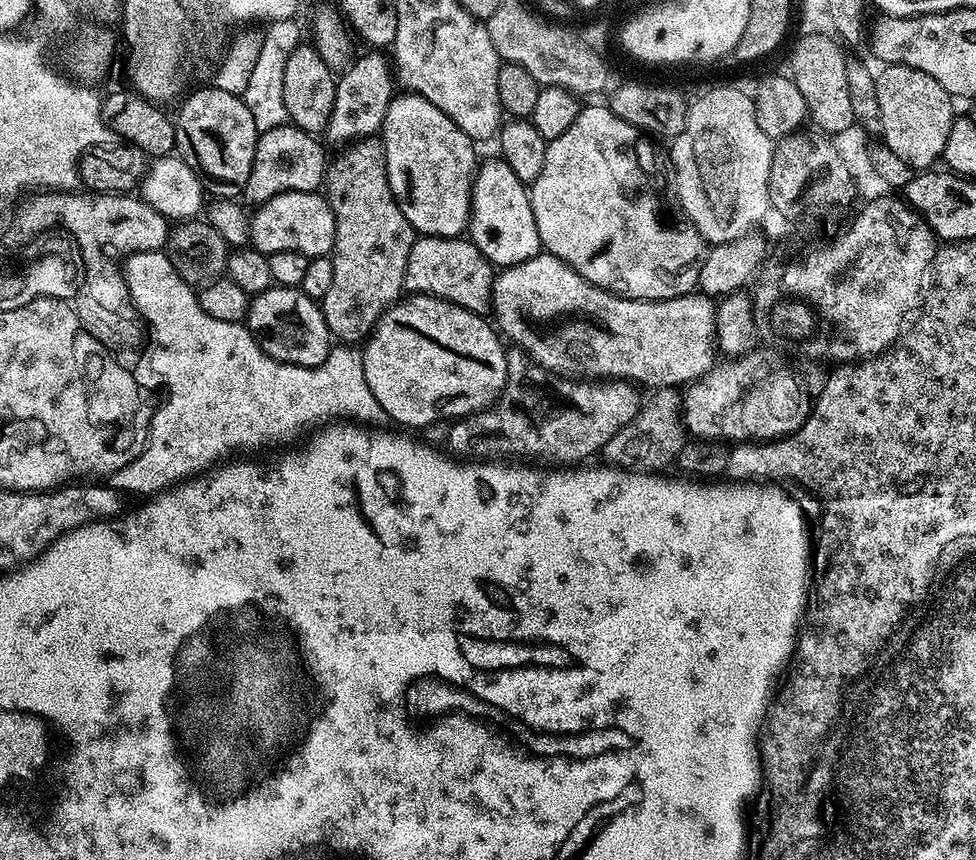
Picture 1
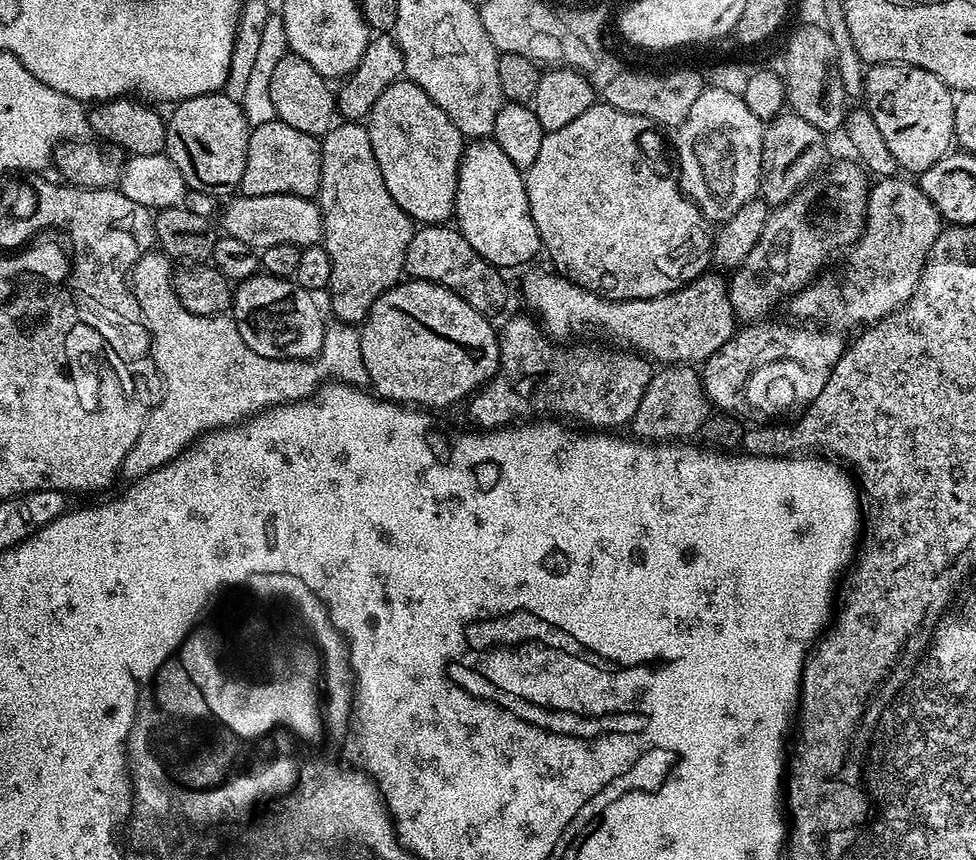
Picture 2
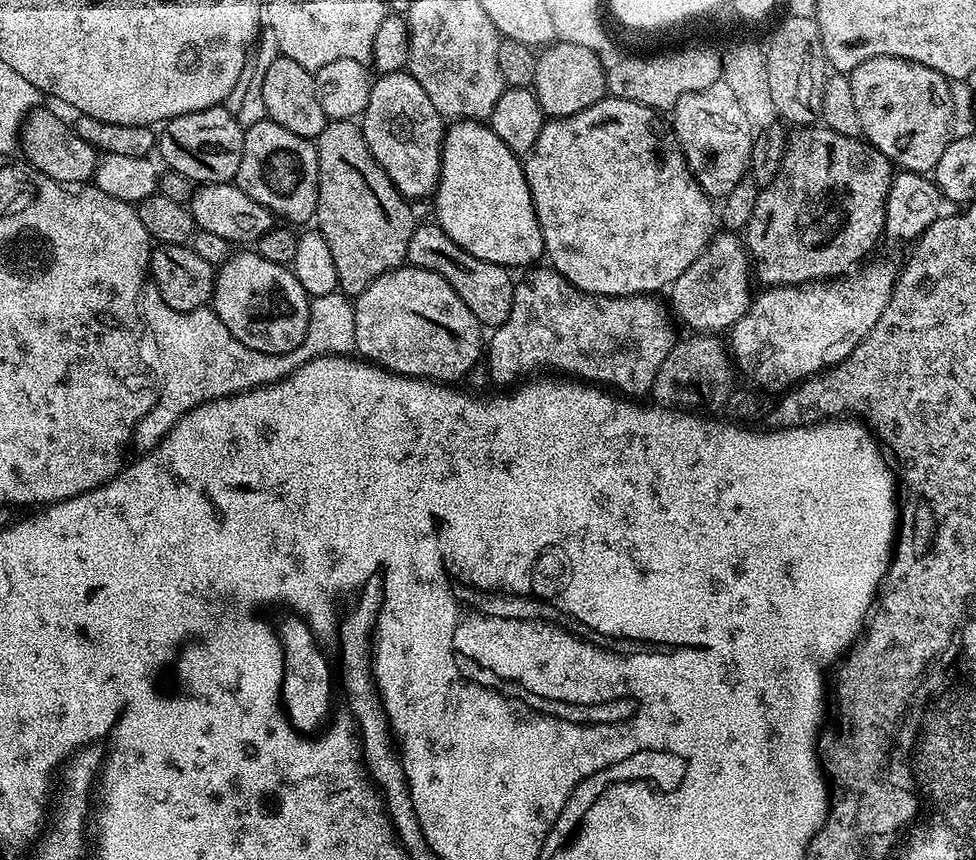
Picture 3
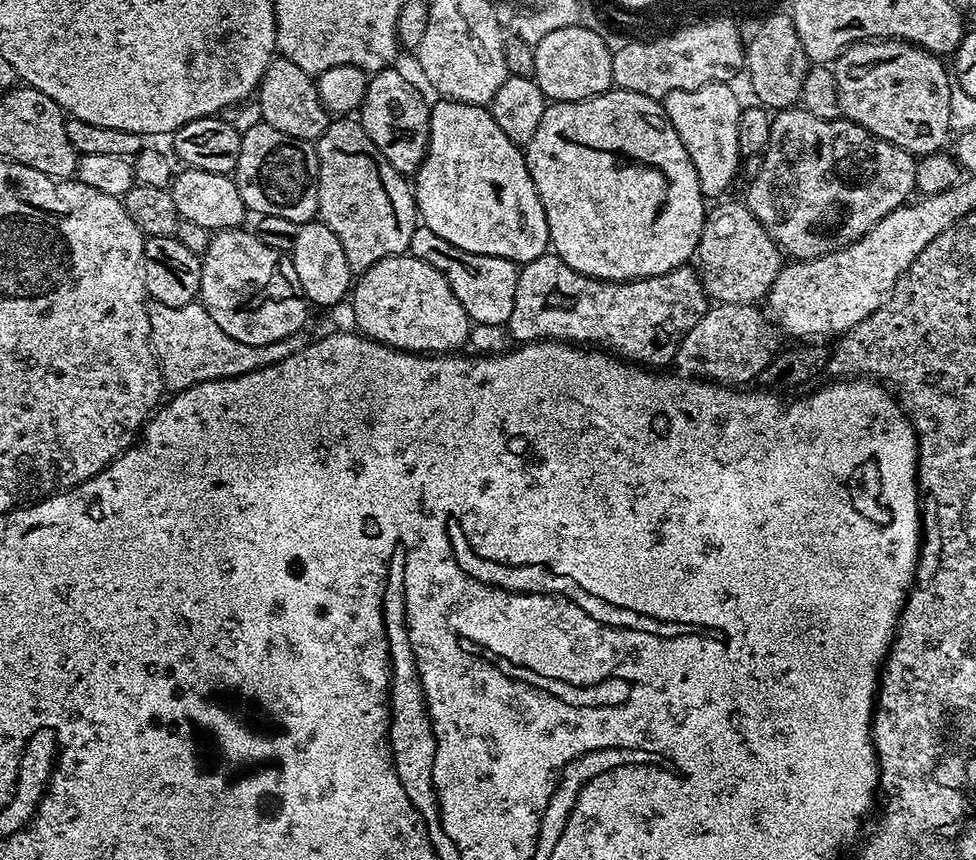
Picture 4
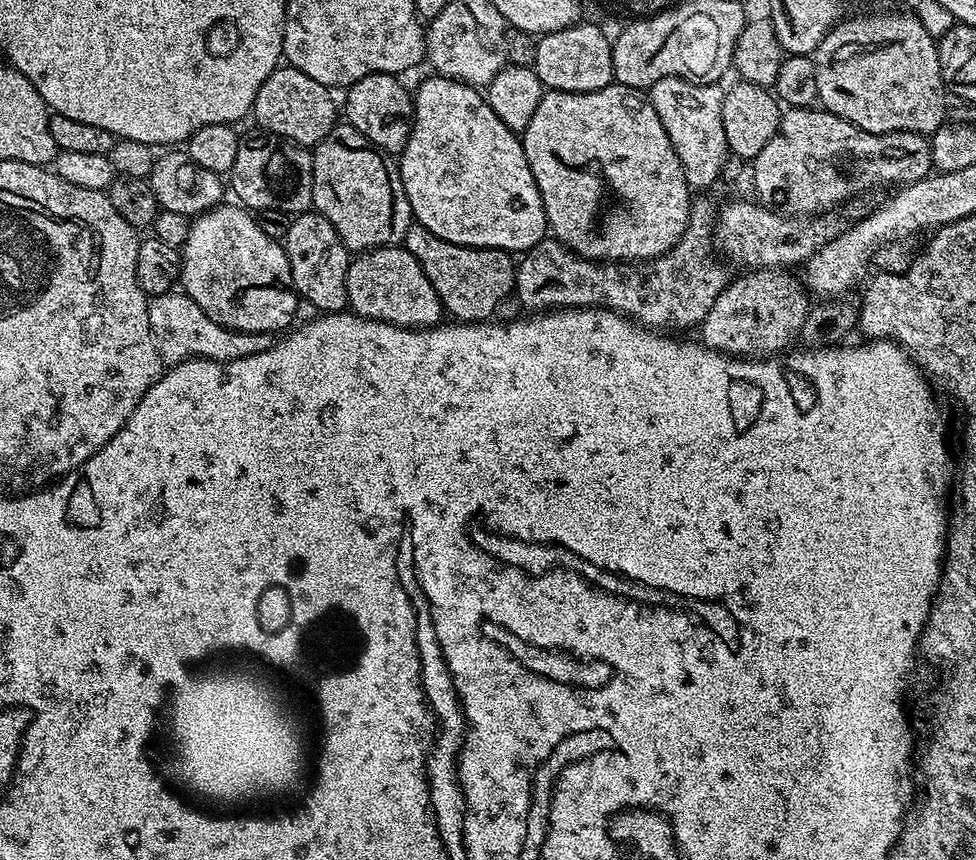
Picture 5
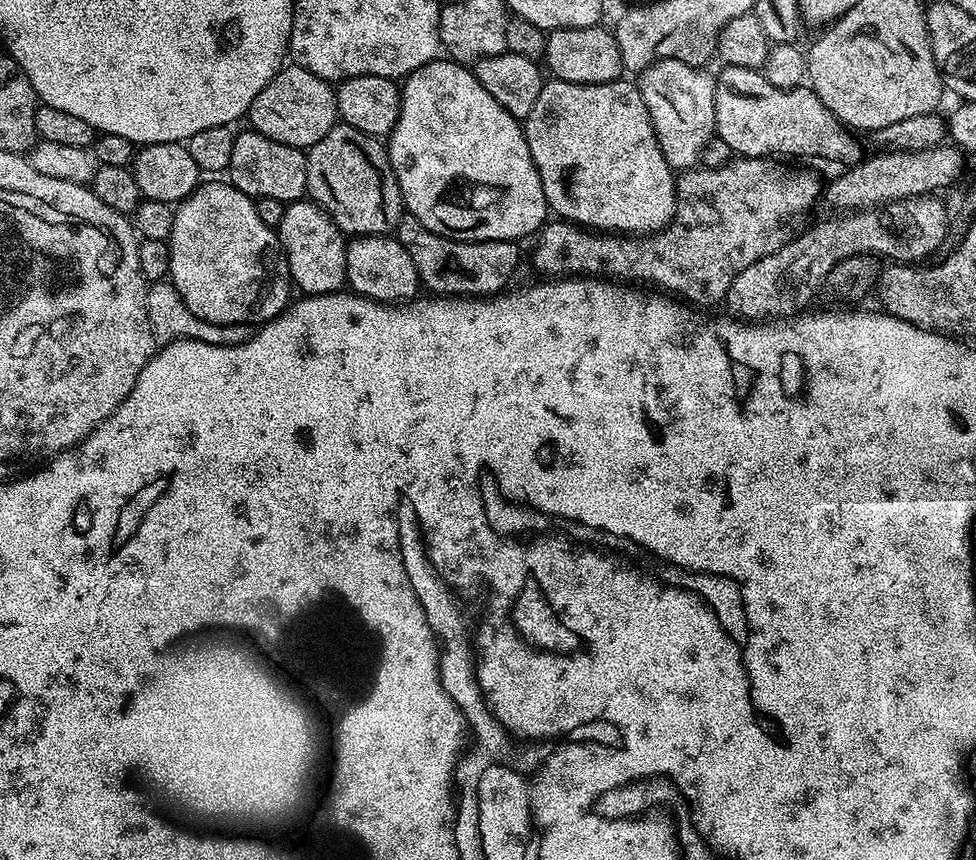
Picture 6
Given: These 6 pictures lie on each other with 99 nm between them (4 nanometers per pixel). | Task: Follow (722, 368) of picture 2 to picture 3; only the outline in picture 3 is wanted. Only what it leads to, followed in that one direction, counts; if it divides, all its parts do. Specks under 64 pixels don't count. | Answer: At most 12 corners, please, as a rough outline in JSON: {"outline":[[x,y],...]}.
{"outline":[[880,260],[765,287],[730,329],[751,368],[824,372],[874,330],[896,285]]}

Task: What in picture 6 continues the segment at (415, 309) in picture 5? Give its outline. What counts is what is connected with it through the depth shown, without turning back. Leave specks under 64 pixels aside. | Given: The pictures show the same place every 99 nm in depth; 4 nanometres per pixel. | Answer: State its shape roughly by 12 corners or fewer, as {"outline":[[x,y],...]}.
{"outline":[[395,235],[347,241],[346,284],[379,304],[407,302],[420,275]]}

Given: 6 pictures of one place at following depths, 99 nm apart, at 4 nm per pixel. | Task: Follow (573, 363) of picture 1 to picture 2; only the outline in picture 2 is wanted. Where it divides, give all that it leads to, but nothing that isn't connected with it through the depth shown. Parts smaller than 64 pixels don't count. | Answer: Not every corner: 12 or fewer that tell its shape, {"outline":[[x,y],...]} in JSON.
{"outline":[[555,271],[524,280],[545,336],[605,332],[664,366],[732,339],[725,277],[610,300]]}

